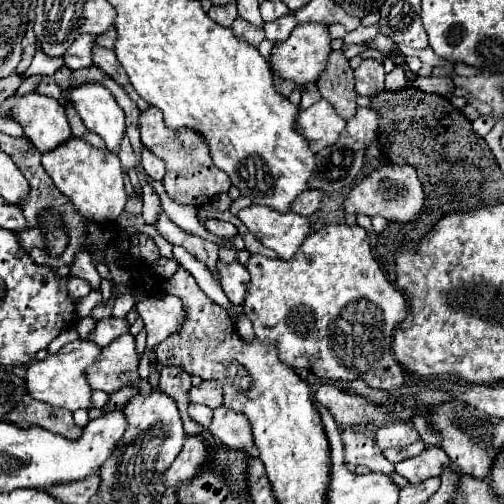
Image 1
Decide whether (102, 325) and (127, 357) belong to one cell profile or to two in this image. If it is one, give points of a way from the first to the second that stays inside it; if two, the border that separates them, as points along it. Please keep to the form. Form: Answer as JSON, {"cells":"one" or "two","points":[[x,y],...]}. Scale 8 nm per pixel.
{"cells":"two","points":[[102,348],[110,346],[111,342],[115,341],[115,338],[129,332]]}

